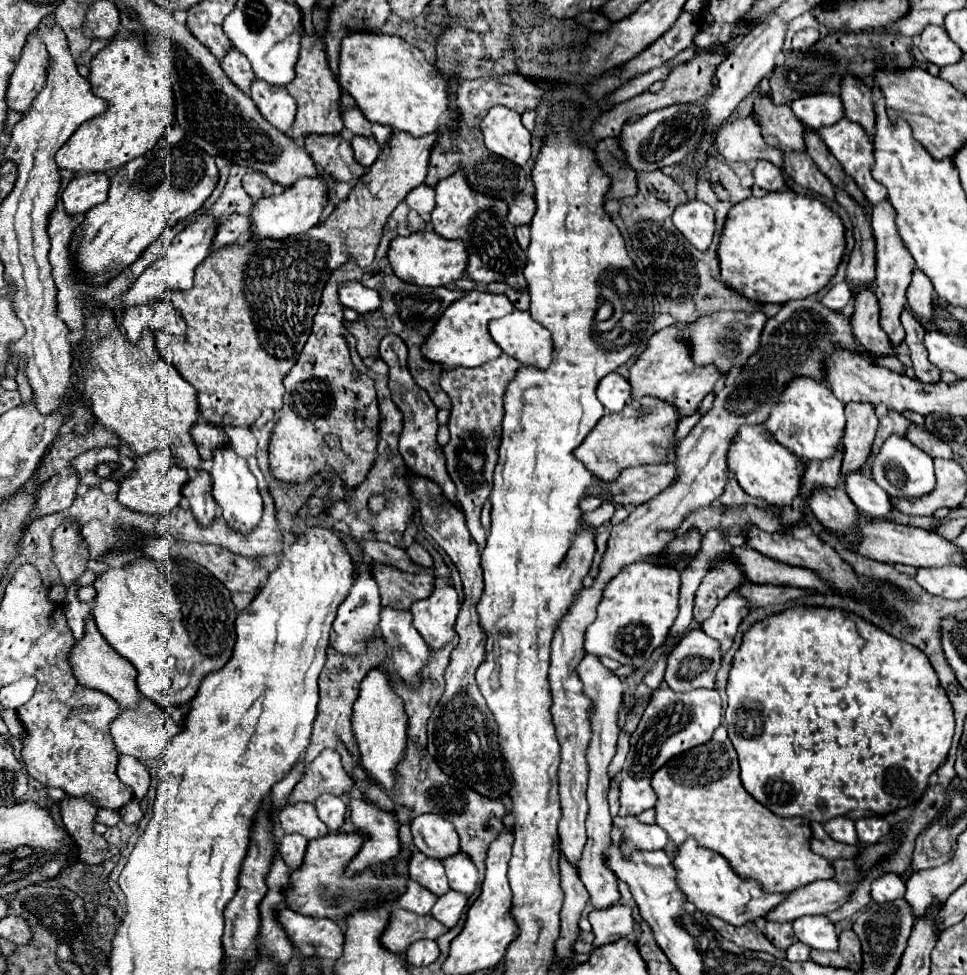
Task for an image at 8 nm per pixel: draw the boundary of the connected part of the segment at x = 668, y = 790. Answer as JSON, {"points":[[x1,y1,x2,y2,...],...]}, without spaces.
{"points":[[708,741,672,757,652,775,650,785,658,795,654,807,656,825,660,825,668,833,674,847,680,847,688,837,694,837,700,847,712,849,720,853,724,859,728,859,728,865,736,875,740,875,742,879,760,881,764,885,764,891,768,893,790,893,812,881,832,879,830,861,812,853,812,849,808,847,810,825,800,817,784,819,774,815,742,787,738,777,738,757,730,741,728,743]]}

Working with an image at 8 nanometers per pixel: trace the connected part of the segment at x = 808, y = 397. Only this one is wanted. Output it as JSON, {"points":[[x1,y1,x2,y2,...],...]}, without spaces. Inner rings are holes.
{"points":[[796,377,782,391,778,405,772,407,766,427,780,445,794,451,798,457,806,461,822,461,834,455,838,441,844,437,844,423,844,405,832,395,826,383,808,377]]}

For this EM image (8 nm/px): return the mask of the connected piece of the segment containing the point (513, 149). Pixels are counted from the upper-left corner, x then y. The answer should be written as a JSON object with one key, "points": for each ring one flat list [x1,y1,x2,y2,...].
{"points":[[492,107,480,123,488,151,524,165,530,159,530,131,522,125,520,115,508,107]]}

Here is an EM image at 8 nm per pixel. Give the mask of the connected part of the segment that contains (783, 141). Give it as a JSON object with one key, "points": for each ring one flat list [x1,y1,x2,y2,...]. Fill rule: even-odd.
{"points":[[766,93,754,97,754,115,768,145,780,151,804,151,804,125,796,119,790,105,774,105]]}

